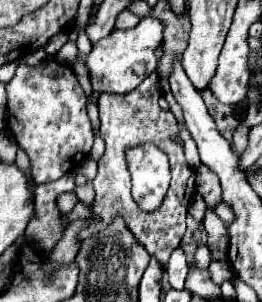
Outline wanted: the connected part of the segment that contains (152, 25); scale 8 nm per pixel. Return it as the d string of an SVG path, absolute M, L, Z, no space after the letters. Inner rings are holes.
M144 17L132 29L114 29L106 39L100 39L90 55L86 57L86 67L92 77L94 93L128 93L138 87L156 69L156 49L162 43L162 21L156 17Z

